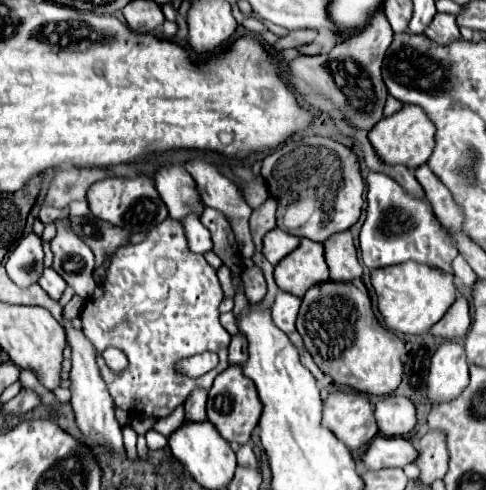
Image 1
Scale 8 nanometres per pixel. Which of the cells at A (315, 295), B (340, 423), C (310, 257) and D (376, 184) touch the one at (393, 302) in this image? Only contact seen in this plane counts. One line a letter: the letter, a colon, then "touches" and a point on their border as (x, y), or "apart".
A: touches (391, 330)
B: apart
C: apart
D: touches (417, 263)

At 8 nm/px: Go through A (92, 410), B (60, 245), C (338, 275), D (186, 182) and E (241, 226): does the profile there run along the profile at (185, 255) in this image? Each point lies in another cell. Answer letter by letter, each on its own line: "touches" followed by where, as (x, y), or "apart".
A: touches (105, 383)
B: touches (92, 293)
C: apart
D: touches (175, 218)
E: apart

